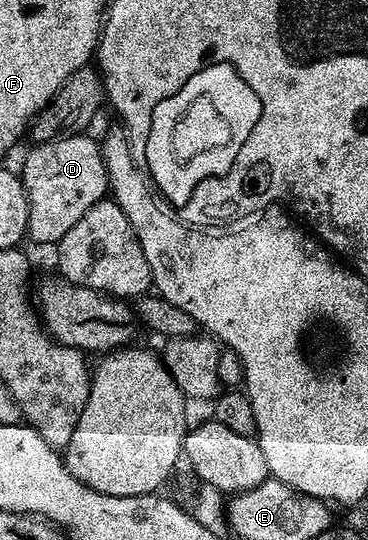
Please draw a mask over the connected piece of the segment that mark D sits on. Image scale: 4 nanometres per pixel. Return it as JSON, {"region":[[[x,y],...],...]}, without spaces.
{"region":[[[77,135],[75,137],[59,137],[53,141],[41,141],[33,144],[32,150],[24,157],[24,170],[19,170],[18,176],[24,183],[26,199],[28,200],[28,221],[26,237],[30,242],[37,241],[40,245],[59,243],[62,235],[82,219],[82,215],[90,207],[94,207],[96,201],[105,200],[109,192],[108,176],[106,175],[106,163],[102,159],[100,150],[101,142],[95,141],[89,135]]]}

